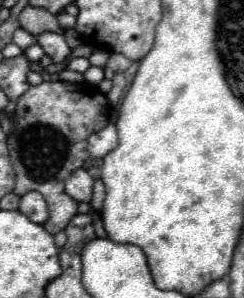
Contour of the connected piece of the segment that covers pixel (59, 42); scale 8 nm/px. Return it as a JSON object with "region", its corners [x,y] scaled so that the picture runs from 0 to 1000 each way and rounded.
{"region":[[[172,107],[156,114],[156,148],[213,195],[213,208],[254,208],[287,181],[287,154],[262,134],[262,114],[238,107]]]}

